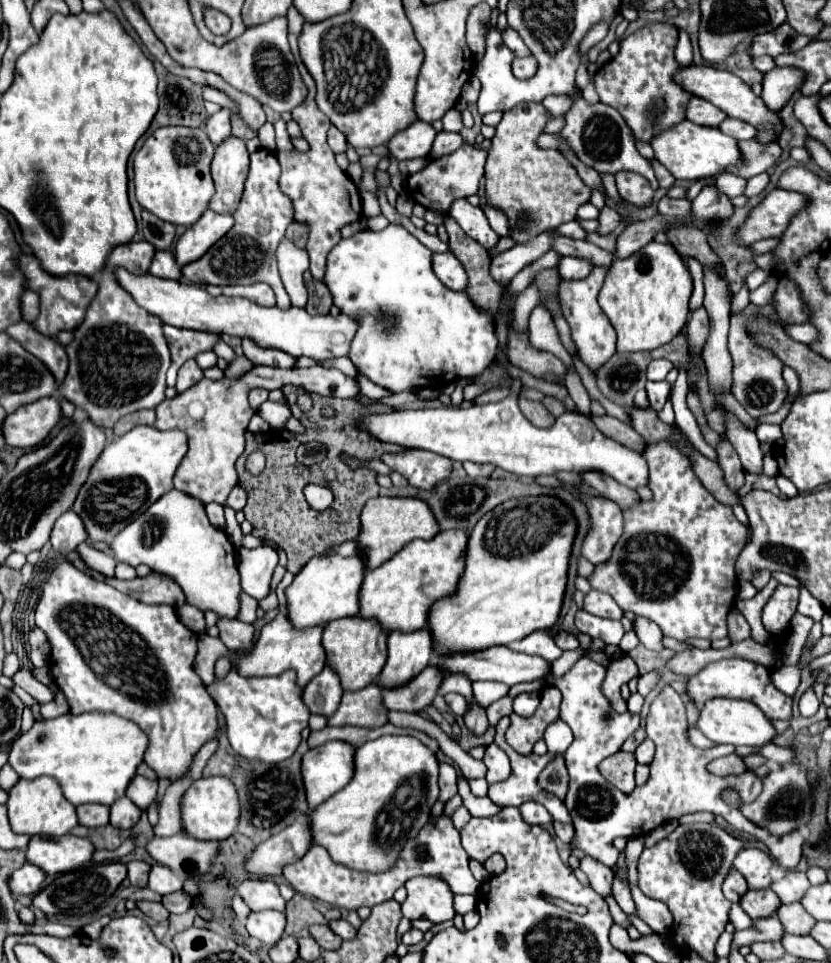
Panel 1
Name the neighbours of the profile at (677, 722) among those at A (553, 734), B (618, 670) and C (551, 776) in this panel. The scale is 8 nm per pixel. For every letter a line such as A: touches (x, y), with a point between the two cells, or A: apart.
A: touches (570, 730)
B: touches (604, 693)
C: touches (568, 776)

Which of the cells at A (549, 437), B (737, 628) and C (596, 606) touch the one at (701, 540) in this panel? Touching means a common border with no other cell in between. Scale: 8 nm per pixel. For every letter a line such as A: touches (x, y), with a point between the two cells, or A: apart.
A: touches (648, 467)
B: touches (726, 621)
C: touches (610, 596)

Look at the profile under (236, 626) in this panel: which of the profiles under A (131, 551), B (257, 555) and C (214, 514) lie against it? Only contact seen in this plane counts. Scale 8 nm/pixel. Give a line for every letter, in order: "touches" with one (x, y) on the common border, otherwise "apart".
A: touches (227, 616)
B: apart
C: apart

